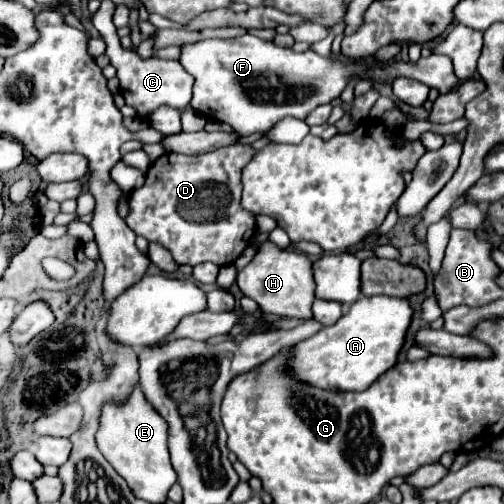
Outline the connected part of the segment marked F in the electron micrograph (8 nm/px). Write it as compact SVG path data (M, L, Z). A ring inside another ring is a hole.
M250 34L230 38L230 40L202 40L196 44L182 46L180 64L196 78L194 96L192 96L190 106L194 110L198 110L208 120L216 120L216 122L222 120L222 122L230 124L242 136L248 136L254 132L266 132L266 130L274 128L286 116L306 120L306 116L316 106L322 106L322 104L332 102L334 98L340 98L342 90L348 86L350 78L354 78L354 76L358 76L360 80L370 80L370 82L380 82L380 84L390 84L396 78L412 78L412 80L426 84L428 88L436 88L440 94L452 90L458 84L458 78L452 68L452 60L448 56L432 54L428 58L420 58L414 64L412 62L392 62L390 66L380 68L378 62L362 62L362 60L358 62L358 60L338 58L338 56L320 56L312 50L300 54L300 52L294 52L292 48L282 48L270 40L262 40L262 38L256 38Z

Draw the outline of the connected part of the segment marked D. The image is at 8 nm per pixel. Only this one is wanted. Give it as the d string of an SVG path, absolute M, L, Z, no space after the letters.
M236 144L196 156L186 156L176 152L160 156L148 168L144 186L130 194L132 212L126 218L126 224L134 230L134 234L144 236L150 242L152 240L160 242L164 248L168 248L176 264L190 264L190 266L196 266L200 262L214 262L218 266L232 264L250 244L250 238L256 230L256 214L244 210L240 204L240 194L242 194L240 174L256 152L258 150L254 150L250 144Z

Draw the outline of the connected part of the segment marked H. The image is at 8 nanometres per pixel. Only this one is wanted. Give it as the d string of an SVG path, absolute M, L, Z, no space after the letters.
M270 240L258 246L252 262L238 272L236 278L240 290L254 298L262 312L288 316L288 318L312 318L312 302L314 302L314 274L312 260L296 250L282 250Z

